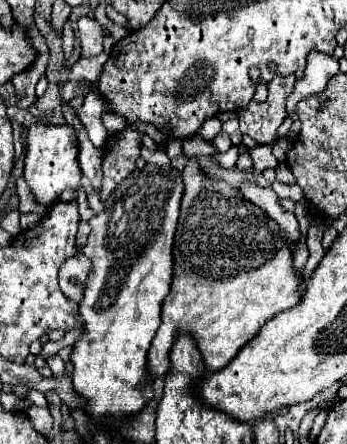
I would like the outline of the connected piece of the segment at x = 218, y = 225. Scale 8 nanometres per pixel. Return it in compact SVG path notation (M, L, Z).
M194 158L188 160L182 178L184 198L174 242L174 280L172 290L162 304L162 324L148 352L148 374L152 380L162 378L170 370L168 354L176 330L192 332L206 368L210 372L216 372L232 362L238 350L242 350L248 340L252 340L260 332L266 320L282 310L296 306L302 298L300 288L304 286L302 274L294 268L292 246L288 246L288 242L284 244L280 228L276 226L276 222L272 222L272 218L268 218L268 214L264 214L264 210L248 202L238 188L228 186L224 180L208 178Z

